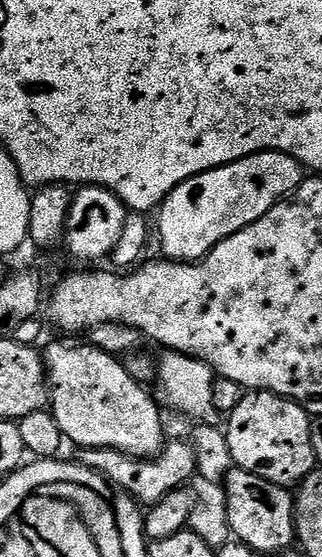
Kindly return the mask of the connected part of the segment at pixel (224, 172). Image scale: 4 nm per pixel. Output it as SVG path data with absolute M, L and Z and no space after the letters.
M260 151L213 171L190 177L160 204L160 247L167 258L182 263L203 260L226 237L254 225L280 200L300 188L306 178L298 160L281 151Z

